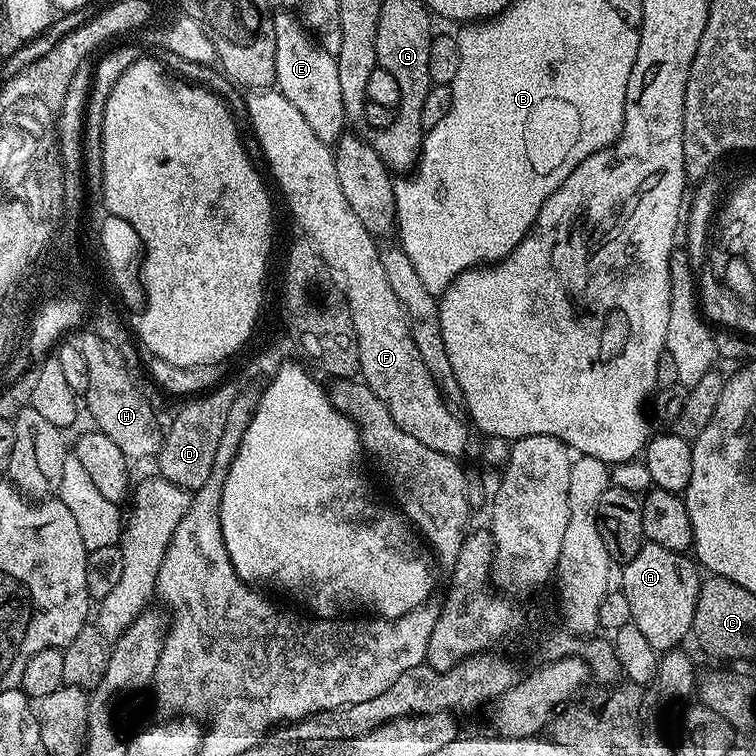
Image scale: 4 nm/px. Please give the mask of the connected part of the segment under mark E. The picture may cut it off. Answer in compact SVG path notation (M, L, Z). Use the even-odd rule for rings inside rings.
M277 11L272 18L276 35L275 87L290 98L298 110L302 110L302 118L306 118L314 134L332 146L346 132L336 57L327 53L293 13L292 16L288 12Z

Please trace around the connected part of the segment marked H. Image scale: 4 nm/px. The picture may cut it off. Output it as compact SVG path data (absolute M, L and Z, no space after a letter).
M95 330L81 331L78 343L82 358L86 358L86 374L90 374L90 386L86 393L86 412L92 415L95 427L106 438L111 438L128 456L129 461L155 457L162 443L162 424L156 421L156 412L152 404L143 396L141 385L135 384L118 354Z

